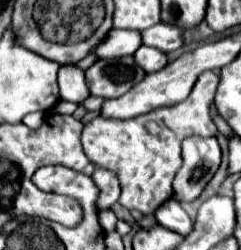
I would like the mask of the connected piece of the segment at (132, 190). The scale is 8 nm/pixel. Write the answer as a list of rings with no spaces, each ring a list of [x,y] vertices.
[[[205,71],[199,75],[191,95],[175,107],[159,107],[133,119],[107,119],[95,117],[83,127],[81,143],[97,167],[115,169],[121,181],[119,203],[127,209],[139,209],[141,213],[153,213],[161,203],[173,195],[173,177],[183,165],[181,141],[189,135],[215,137],[217,127],[211,119],[209,107],[219,85],[219,75]]]

